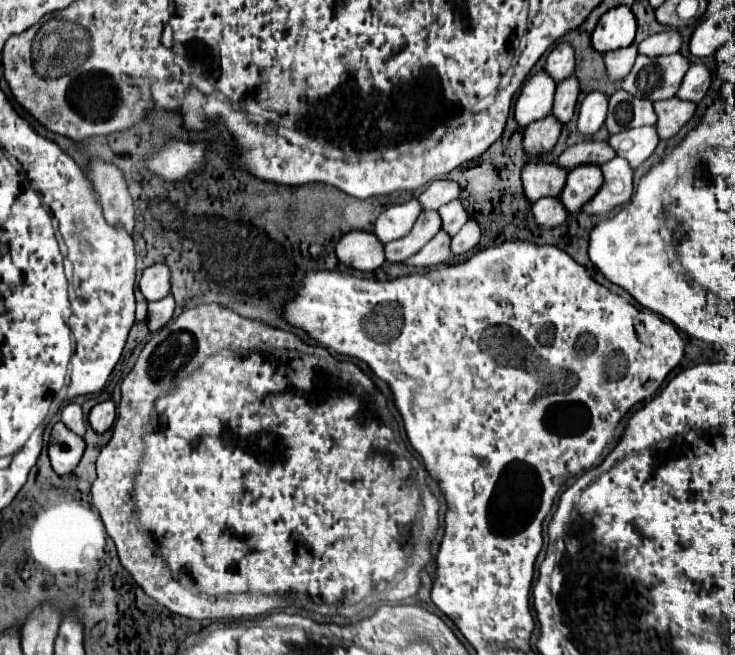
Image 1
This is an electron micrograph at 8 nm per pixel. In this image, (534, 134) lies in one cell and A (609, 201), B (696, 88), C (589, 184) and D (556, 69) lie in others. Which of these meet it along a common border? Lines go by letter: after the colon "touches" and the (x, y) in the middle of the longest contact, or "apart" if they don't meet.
A: apart
B: apart
C: apart
D: apart

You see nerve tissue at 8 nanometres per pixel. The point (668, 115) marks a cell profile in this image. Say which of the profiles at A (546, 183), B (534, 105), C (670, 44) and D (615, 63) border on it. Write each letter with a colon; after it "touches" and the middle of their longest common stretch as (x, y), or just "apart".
A: apart
B: apart
C: apart
D: apart

